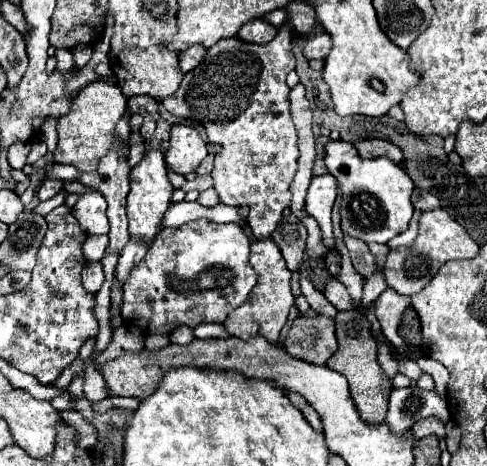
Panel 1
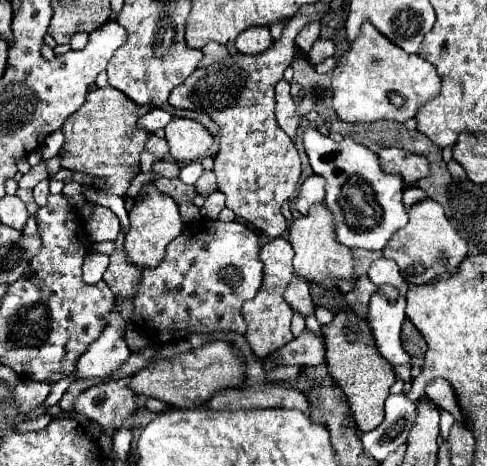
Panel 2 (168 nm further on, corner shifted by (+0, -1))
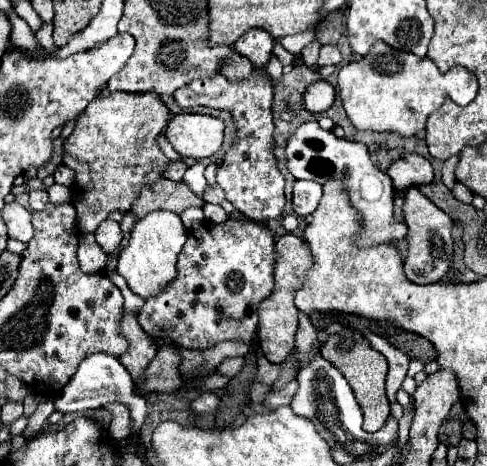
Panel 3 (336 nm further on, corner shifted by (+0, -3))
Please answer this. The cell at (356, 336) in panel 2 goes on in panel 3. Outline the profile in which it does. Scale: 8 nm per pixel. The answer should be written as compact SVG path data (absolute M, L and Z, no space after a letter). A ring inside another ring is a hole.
M344 330L342 334L330 336L328 342L320 348L320 354L342 372L342 376L348 380L350 388L354 390L356 400L364 412L364 430L378 432L390 414L390 404L384 394L384 378L388 372L386 358L380 352L376 352L360 332L354 330Z

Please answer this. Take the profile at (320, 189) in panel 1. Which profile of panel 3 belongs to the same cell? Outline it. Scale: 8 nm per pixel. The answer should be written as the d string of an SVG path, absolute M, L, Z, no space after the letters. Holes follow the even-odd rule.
M296 180L294 182L294 212L298 216L308 216L316 210L318 202L322 196L322 186L318 182L306 182L306 180Z

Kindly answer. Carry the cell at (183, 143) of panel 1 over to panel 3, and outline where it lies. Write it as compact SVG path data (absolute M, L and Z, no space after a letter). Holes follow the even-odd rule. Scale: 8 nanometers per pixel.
M176 114L164 134L182 156L200 160L220 150L224 120L206 114Z

